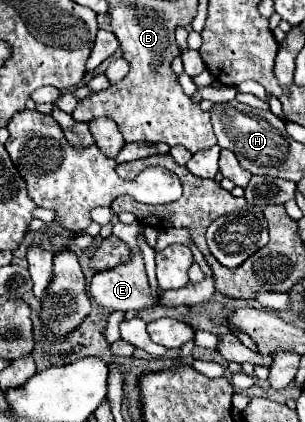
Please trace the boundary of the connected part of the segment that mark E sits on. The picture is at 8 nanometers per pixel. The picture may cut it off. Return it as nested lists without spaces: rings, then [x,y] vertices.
[[[117,223],[117,225],[113,225],[113,235],[119,237],[123,243],[127,243],[127,247],[131,249],[131,261],[121,263],[113,269],[95,273],[95,277],[89,283],[91,299],[97,301],[97,305],[101,305],[107,311],[139,311],[139,309],[149,309],[149,307],[159,305],[161,295],[151,291],[149,279],[147,279],[147,273],[145,273],[145,265],[143,265],[143,253],[141,253],[139,243],[137,243],[139,223],[131,223],[131,225]]]

